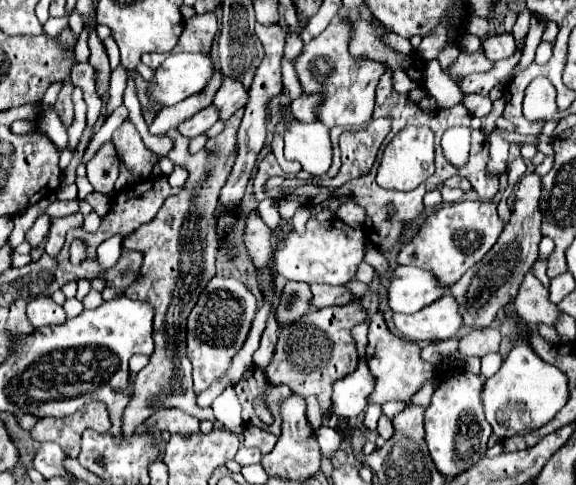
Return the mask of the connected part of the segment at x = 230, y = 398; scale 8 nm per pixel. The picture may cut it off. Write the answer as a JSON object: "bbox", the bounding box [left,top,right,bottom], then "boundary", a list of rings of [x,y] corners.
{"bbox":[212,387,244,433],"boundary":[[[228,387],[220,397],[214,399],[212,409],[214,409],[214,417],[216,417],[218,425],[228,427],[234,433],[244,431],[244,421],[240,417],[240,401],[238,401],[232,387]]]}

